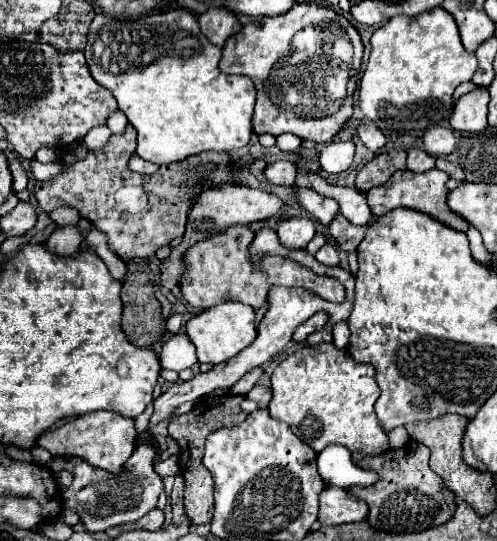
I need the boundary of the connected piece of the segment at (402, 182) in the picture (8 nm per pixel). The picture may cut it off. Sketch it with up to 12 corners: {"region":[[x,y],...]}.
{"region":[[394,172],[366,194],[374,216],[414,208],[454,230],[470,228],[448,208],[446,172]]}

